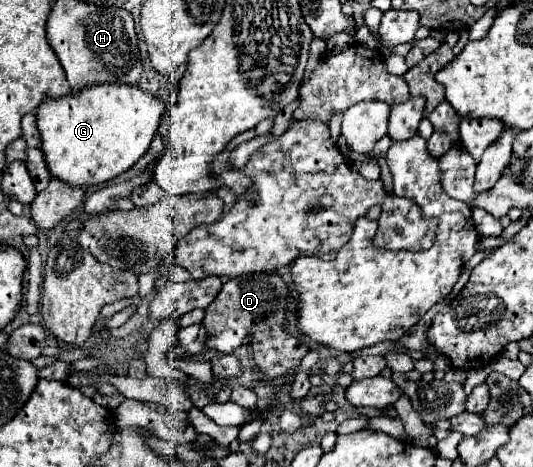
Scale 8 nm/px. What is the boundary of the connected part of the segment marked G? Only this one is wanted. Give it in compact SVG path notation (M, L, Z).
M94 85L86 87L78 93L70 93L62 99L48 99L38 109L36 125L42 139L42 153L48 165L48 171L54 179L70 185L70 187L94 187L100 183L106 183L120 173L128 171L150 147L160 117L164 111L164 103L148 93L144 93L140 87L126 87L126 85Z

